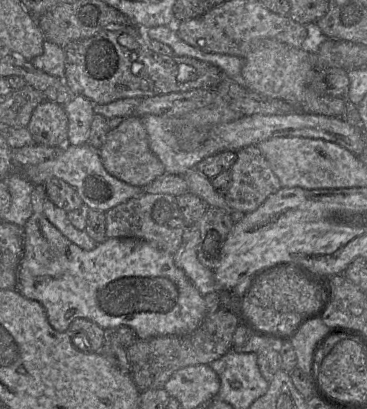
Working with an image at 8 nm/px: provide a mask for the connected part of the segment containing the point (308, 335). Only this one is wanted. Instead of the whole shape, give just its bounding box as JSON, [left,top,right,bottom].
[292,318,334,377]

